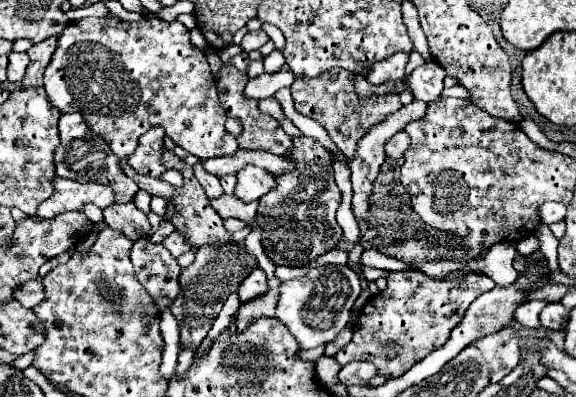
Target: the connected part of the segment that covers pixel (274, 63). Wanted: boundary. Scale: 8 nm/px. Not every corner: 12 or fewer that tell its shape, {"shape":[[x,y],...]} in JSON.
{"shape":[[275,49],[263,59],[266,73],[274,74],[285,64],[282,52]]}

